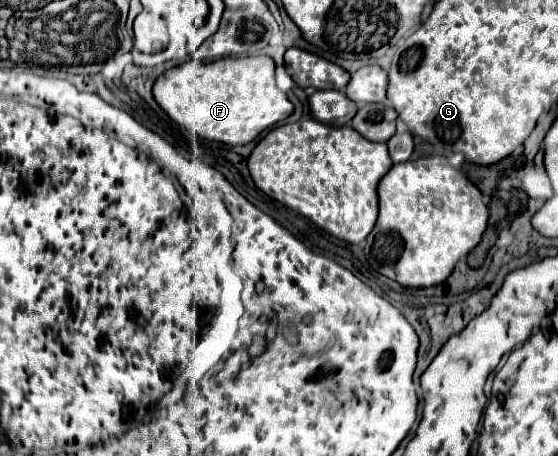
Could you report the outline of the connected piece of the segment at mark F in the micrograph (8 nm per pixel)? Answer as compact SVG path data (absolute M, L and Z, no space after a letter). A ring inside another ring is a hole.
M227 57L217 61L187 61L157 77L155 101L190 134L227 145L247 145L267 127L287 119L293 105L275 85L271 57Z

